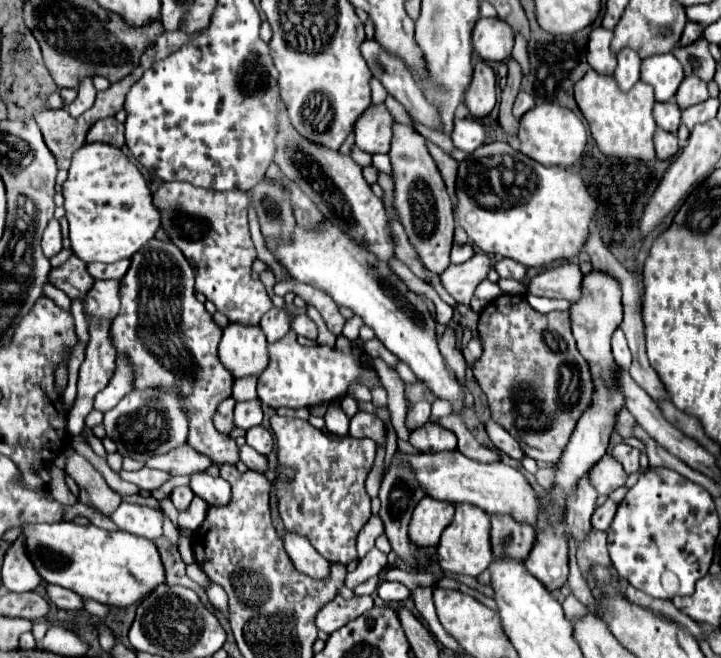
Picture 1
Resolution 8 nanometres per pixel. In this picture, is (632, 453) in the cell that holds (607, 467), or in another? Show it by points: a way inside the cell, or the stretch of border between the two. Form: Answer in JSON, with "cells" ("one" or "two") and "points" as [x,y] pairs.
{"cells":"two","points":[[610,452],[611,455],[615,459],[617,459],[617,461],[622,465],[622,468],[629,475]]}

